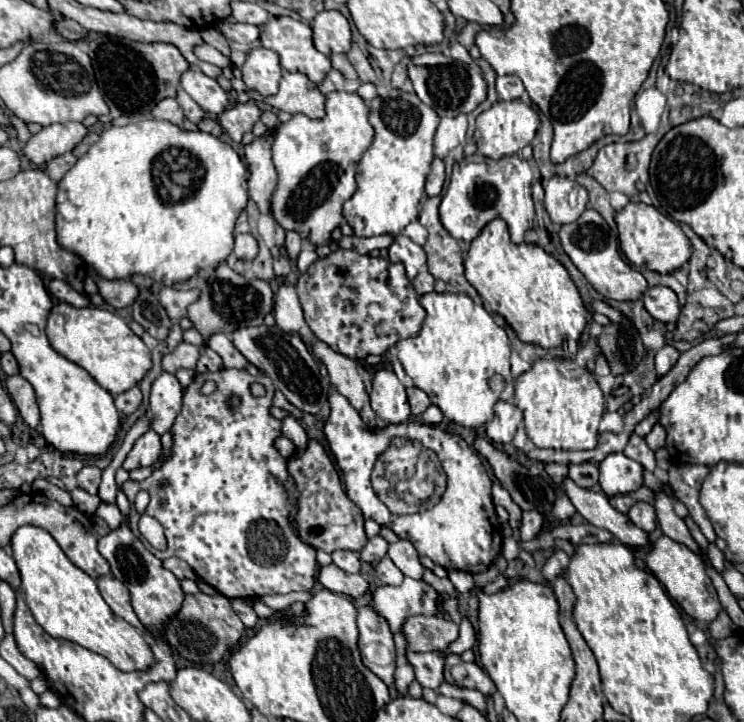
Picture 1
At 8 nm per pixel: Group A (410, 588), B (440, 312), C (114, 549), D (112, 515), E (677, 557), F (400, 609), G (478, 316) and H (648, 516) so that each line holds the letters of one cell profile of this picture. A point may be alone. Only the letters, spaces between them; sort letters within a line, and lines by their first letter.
A F
B G
C
D
E
H

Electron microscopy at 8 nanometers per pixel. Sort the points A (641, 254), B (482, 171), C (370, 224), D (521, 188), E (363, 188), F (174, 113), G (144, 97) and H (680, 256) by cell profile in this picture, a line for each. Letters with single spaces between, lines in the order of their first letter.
A H
B D
C E
F
G

